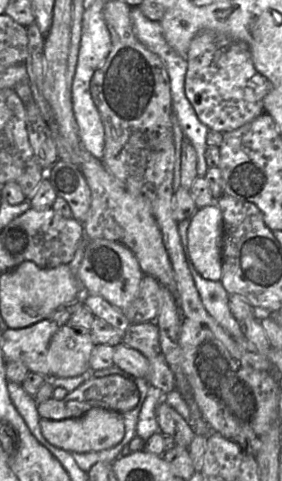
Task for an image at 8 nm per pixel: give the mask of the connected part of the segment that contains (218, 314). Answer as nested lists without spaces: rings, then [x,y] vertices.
[[[191,218],[178,223],[178,232],[188,269],[193,277],[195,286],[202,303],[209,315],[233,338],[247,339],[239,322],[229,308],[230,294],[225,290],[221,281],[211,281],[203,278],[195,269],[188,251],[187,232]]]

